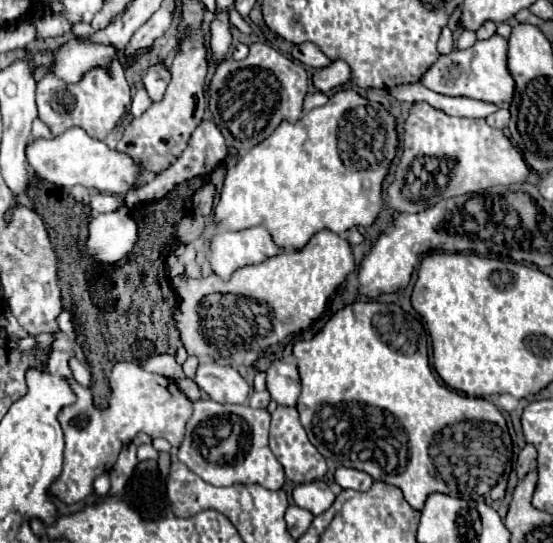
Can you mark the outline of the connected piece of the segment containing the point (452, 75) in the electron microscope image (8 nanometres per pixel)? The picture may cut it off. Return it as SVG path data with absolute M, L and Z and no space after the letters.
M492 35L486 41L476 41L468 49L456 49L448 55L440 55L440 59L426 71L420 83L440 95L448 97L470 97L486 103L510 103L514 97L514 77L508 71L508 53L506 39L500 35Z

